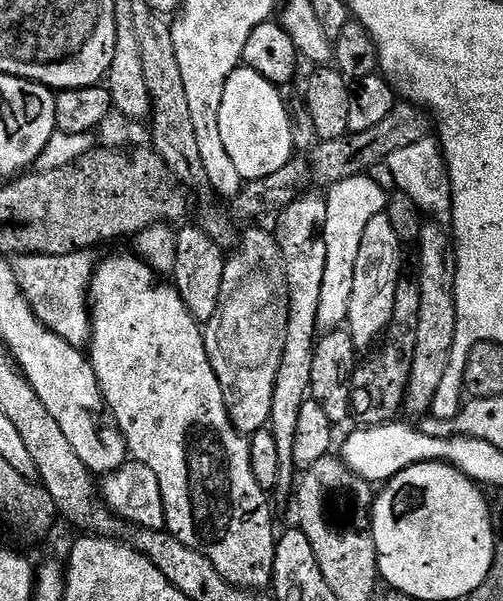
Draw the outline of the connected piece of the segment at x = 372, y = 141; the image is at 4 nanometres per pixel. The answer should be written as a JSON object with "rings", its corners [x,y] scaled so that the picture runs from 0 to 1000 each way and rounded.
{"rings":[[[793,168],[773,188],[773,195],[765,195],[765,201],[750,201],[742,215],[692,221],[668,231],[640,233],[616,253],[620,301],[636,304],[626,306],[636,313],[654,314],[664,304],[676,304],[704,291],[720,291],[736,286],[742,278],[767,273],[773,255],[789,255],[789,248],[805,248],[823,238],[843,236],[841,223],[849,218],[847,196],[851,198],[851,193],[823,171]]]}

